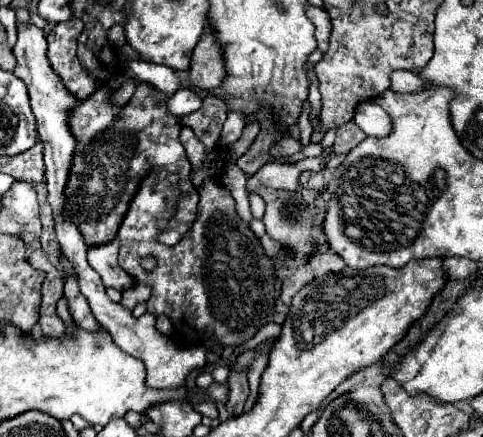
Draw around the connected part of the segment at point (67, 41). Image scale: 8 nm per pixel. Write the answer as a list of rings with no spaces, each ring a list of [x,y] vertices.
[[[78,18],[58,22],[48,34],[48,62],[52,70],[60,76],[64,88],[78,100],[90,96],[96,90],[96,82],[80,68],[76,58],[78,36],[84,24]]]

